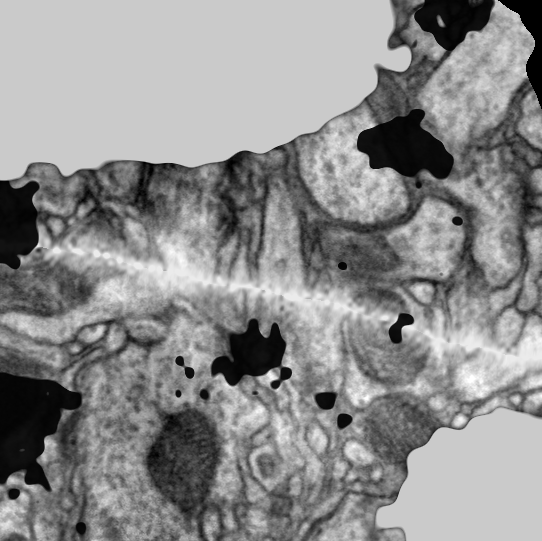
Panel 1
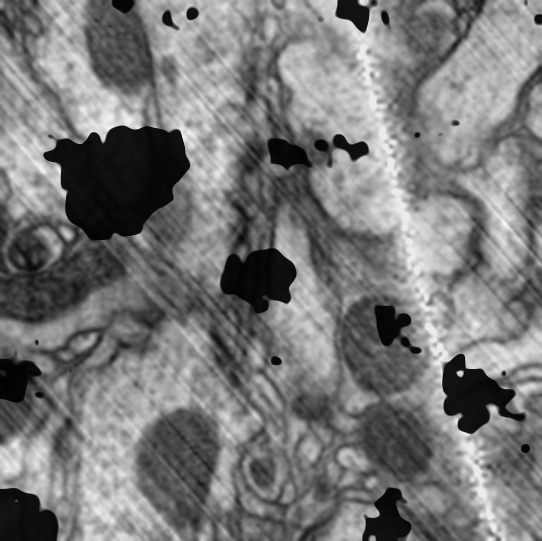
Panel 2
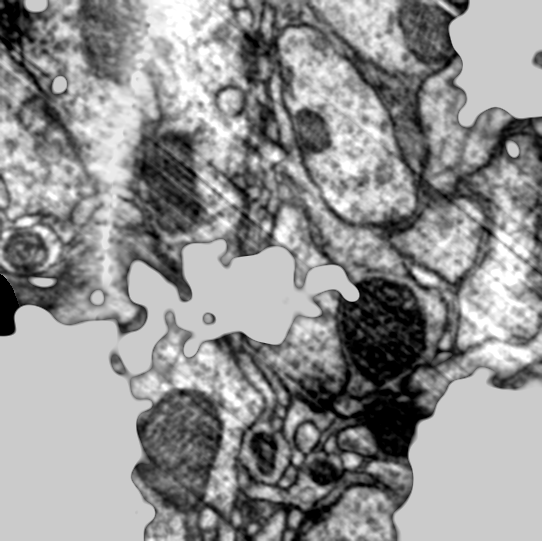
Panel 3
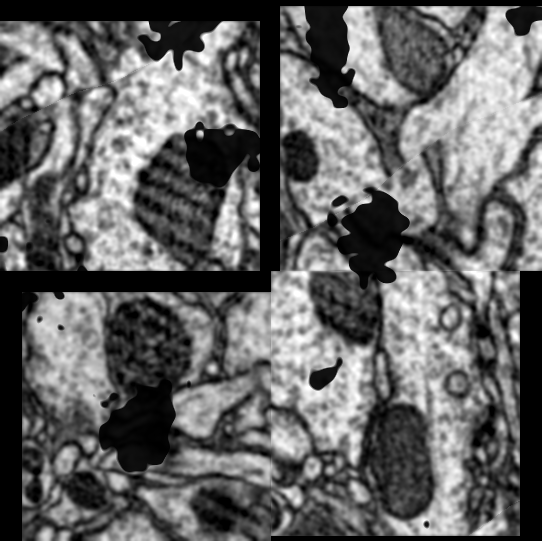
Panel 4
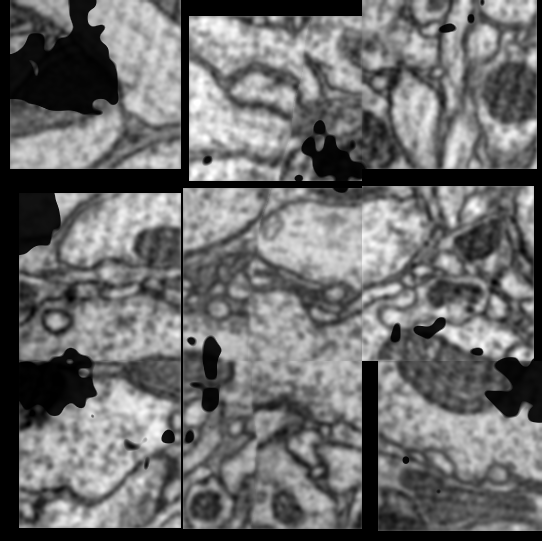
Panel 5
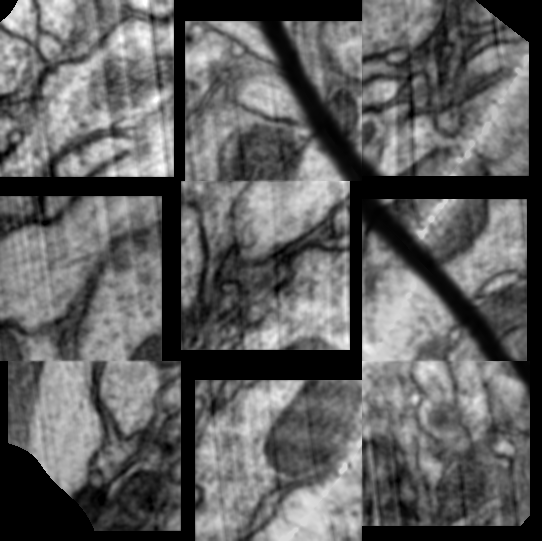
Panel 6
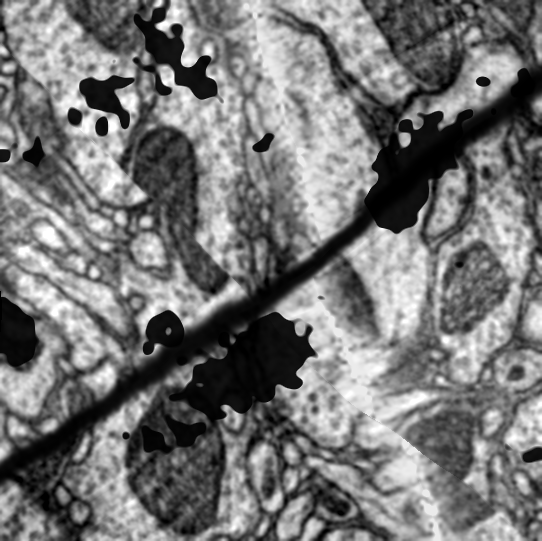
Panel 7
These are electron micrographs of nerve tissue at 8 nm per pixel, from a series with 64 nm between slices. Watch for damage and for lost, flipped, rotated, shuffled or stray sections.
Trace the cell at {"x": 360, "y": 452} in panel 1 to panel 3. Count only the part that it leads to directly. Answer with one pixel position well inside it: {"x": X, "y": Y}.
{"x": 359, "y": 439}

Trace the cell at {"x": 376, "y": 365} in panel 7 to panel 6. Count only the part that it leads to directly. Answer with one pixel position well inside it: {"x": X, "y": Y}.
{"x": 276, "y": 96}

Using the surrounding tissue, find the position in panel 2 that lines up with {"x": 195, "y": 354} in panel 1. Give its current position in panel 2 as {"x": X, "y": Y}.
{"x": 189, "y": 361}

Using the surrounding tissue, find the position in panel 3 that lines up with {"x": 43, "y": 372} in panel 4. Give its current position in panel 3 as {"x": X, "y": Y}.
{"x": 277, "y": 352}

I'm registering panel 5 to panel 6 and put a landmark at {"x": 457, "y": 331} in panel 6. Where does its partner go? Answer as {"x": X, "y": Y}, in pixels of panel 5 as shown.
{"x": 311, "y": 423}

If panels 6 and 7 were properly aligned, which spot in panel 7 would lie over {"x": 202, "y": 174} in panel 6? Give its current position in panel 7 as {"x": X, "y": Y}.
{"x": 380, "y": 263}

